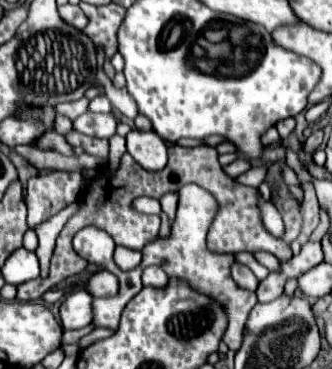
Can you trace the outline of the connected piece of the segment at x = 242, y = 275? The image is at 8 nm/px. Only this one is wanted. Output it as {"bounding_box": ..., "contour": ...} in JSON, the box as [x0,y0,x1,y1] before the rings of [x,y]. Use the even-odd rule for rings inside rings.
{"bounding_box":[231,262,258,291],"contour":[[[237,262],[234,263],[231,268],[231,276],[241,288],[255,291],[258,287],[258,279],[253,274],[253,272],[245,265]]]}

